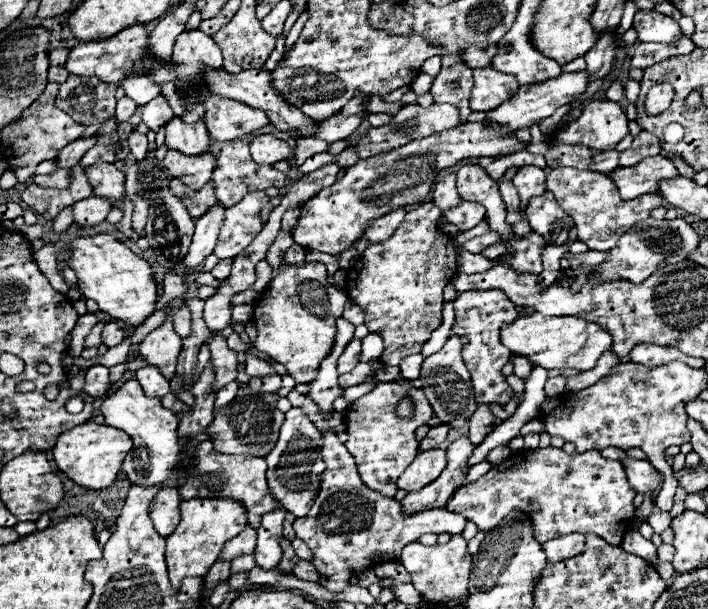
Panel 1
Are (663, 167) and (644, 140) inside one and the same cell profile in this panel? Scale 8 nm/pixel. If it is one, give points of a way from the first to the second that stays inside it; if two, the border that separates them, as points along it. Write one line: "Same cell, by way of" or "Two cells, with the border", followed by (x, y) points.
Two cells, with the border (619, 167), (635, 166), (635, 164), (638, 164), (639, 162), (641, 162), (641, 160), (644, 160), (645, 158), (660, 155)

